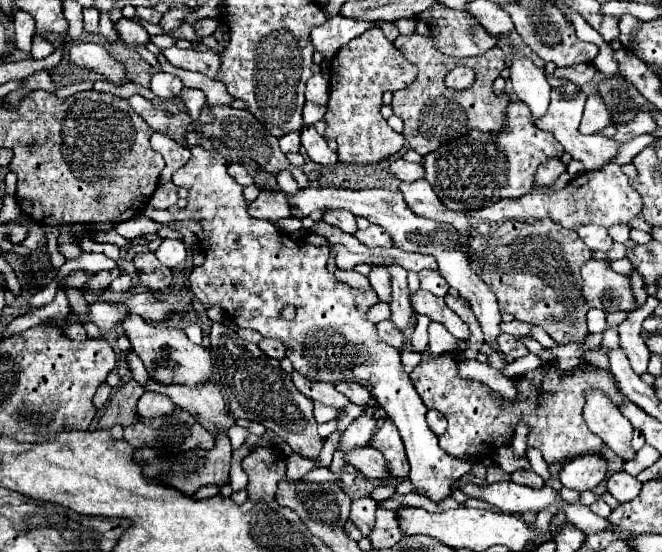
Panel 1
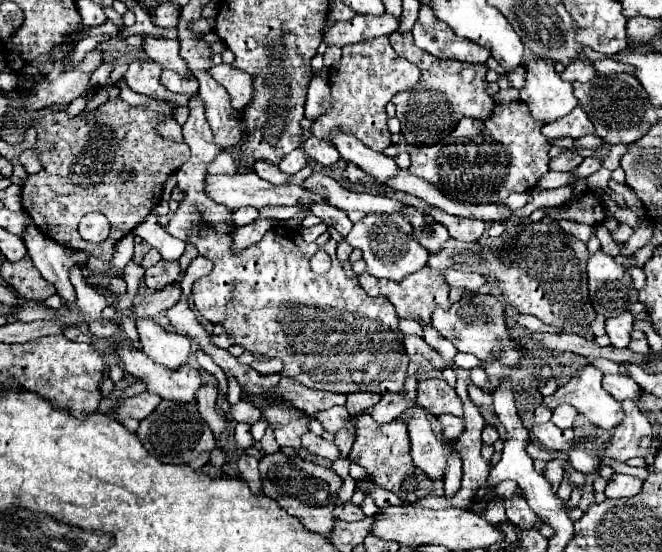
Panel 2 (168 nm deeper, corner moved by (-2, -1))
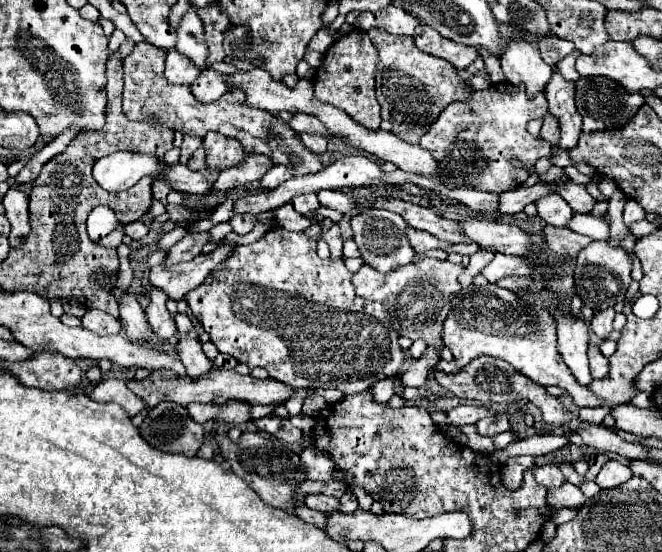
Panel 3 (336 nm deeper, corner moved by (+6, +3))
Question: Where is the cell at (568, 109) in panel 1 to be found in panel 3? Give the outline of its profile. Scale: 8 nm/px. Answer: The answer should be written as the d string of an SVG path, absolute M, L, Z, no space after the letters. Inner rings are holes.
M509 42L505 52L501 54L501 68L505 72L507 82L515 86L525 86L527 96L537 96L545 92L553 76L553 66L545 64L539 56L539 50L527 42Z

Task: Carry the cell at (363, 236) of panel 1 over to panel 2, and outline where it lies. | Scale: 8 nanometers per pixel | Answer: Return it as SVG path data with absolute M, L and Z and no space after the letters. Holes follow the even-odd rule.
M367 214L363 220L353 224L353 230L345 238L353 248L363 250L363 260L367 262L367 270L373 276L403 280L403 276L421 270L427 264L429 252L413 238L411 224L399 214Z

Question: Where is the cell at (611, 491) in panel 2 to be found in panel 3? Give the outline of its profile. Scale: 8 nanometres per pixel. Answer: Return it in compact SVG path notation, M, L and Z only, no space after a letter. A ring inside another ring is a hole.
M611 460L611 462L607 462L607 464L599 470L595 482L597 482L599 488L613 488L613 486L625 484L631 476L633 476L633 472L631 472L629 466L621 464L621 462L617 462L617 460Z

